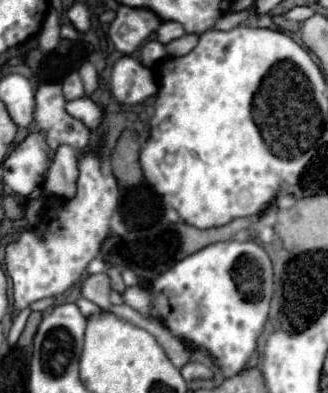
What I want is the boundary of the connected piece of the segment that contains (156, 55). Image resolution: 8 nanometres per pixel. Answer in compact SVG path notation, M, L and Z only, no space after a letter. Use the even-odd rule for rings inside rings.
M151 40L141 48L141 60L143 60L145 66L155 66L165 56L167 56L165 46L161 42L157 42L157 40Z

